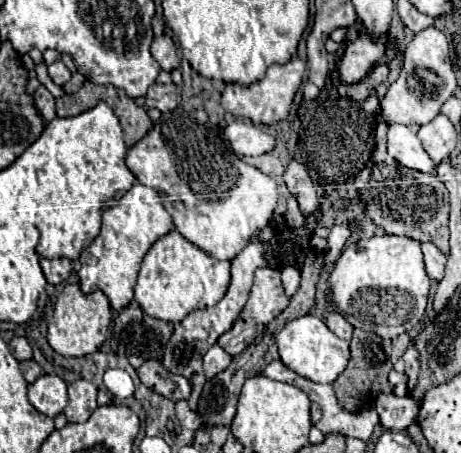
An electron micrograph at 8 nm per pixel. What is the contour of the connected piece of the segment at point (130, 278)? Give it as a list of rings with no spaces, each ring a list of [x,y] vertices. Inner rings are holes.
[[[139,182],[109,210],[103,212],[103,224],[99,236],[81,252],[79,280],[85,294],[101,290],[115,312],[123,310],[133,300],[133,288],[137,282],[137,272],[147,250],[165,234],[173,230],[173,218],[159,200],[155,188],[143,186]]]

